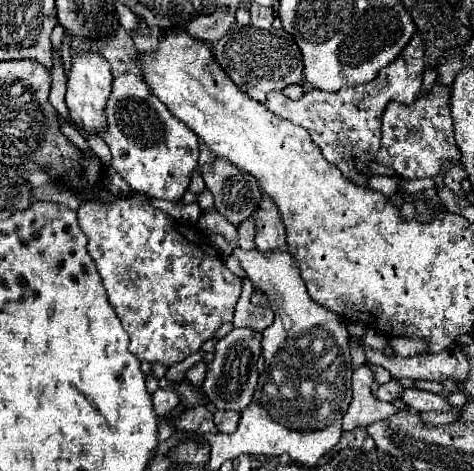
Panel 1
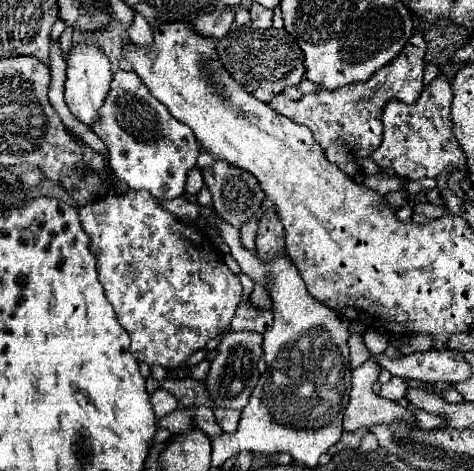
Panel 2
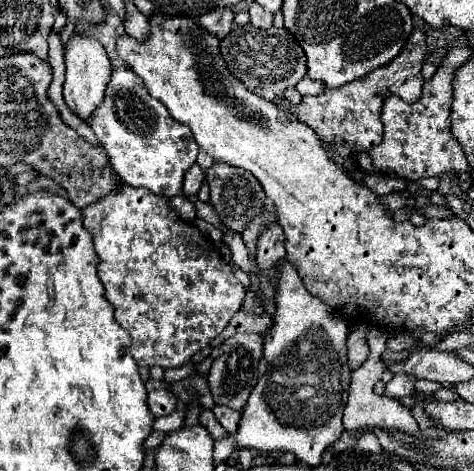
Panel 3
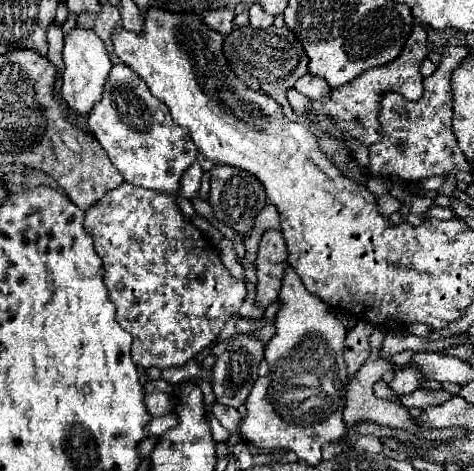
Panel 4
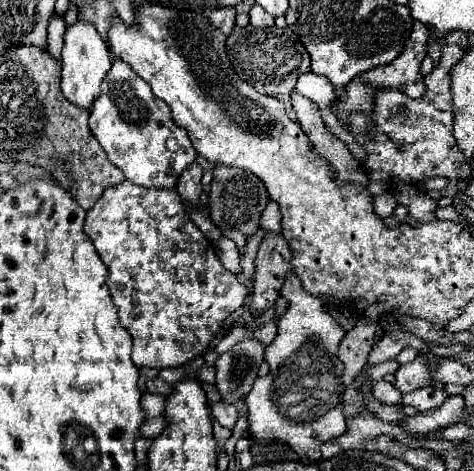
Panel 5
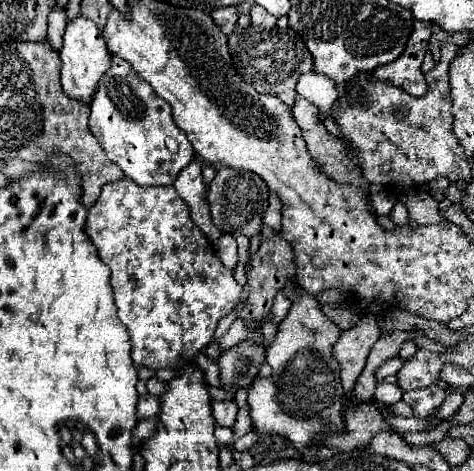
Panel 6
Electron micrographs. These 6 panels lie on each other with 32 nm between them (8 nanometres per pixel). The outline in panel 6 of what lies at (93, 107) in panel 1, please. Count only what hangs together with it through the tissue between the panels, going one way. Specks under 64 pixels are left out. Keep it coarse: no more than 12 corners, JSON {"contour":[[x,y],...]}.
{"contour":[[84,14],[68,20],[62,88],[90,102],[110,52]]}

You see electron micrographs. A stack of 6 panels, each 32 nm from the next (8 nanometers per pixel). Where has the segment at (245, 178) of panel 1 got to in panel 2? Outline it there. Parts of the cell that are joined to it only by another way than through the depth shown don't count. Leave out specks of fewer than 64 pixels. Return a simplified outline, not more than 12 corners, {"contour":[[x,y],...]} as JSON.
{"contour":[[222,160],[204,168],[218,216],[240,230],[264,192],[250,172]]}

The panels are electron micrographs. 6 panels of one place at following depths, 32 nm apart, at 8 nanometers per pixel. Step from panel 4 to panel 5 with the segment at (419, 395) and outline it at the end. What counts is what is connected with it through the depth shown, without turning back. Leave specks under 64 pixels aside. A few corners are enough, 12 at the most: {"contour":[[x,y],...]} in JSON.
{"contour":[[432,386],[404,394],[402,402],[418,414],[438,408],[446,392]]}

